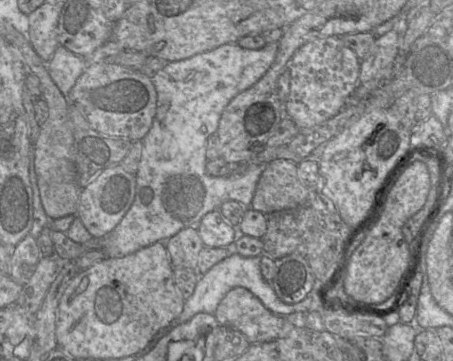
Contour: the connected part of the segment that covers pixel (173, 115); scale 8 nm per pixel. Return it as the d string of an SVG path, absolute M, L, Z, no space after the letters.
M237 43L221 45L213 50L190 58L169 62L152 78L157 92L156 115L143 141L141 161L136 173L135 199L119 224L101 239L101 249L106 257L123 257L155 242L166 242L187 227L197 227L202 217L229 200L250 207L258 181L268 163L248 167L244 172L214 177L206 172L207 140L215 134L221 114L229 102L239 93L253 86L273 64L278 43L267 43L261 49L246 49Z

